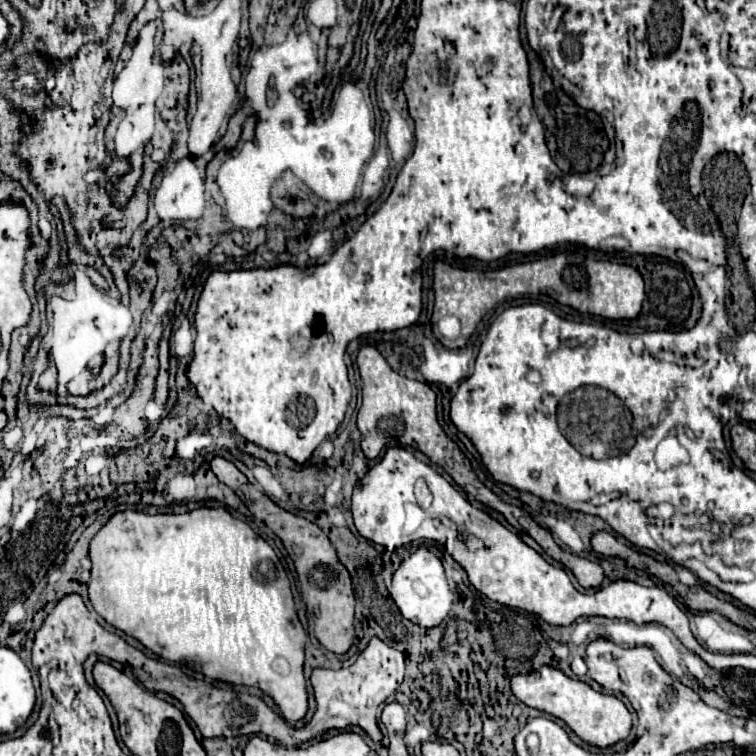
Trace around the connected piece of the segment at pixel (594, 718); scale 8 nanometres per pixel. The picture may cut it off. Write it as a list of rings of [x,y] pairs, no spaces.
[[[542,666],[536,672],[530,674],[518,674],[512,678],[512,692],[520,702],[526,706],[532,706],[536,710],[548,712],[552,716],[558,716],[566,722],[566,726],[578,734],[584,742],[608,748],[620,740],[624,740],[630,734],[632,728],[632,716],[622,700],[610,694],[600,694],[594,688],[590,688],[582,680],[574,680],[566,676],[562,670],[552,666]]]

